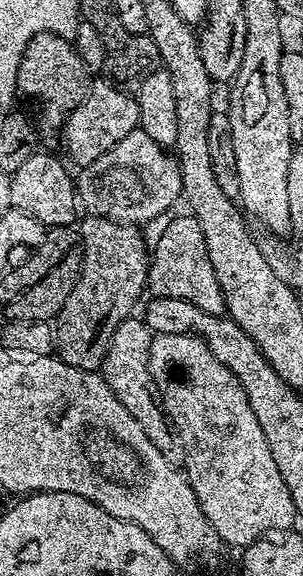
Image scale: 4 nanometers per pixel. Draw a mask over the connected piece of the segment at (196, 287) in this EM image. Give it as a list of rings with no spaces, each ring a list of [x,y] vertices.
[[[191,216],[176,218],[160,236],[156,250],[150,256],[147,289],[157,298],[177,298],[202,308],[202,312],[223,315],[224,297],[218,278],[214,272],[214,264],[210,264],[206,239],[202,232],[202,224]]]

